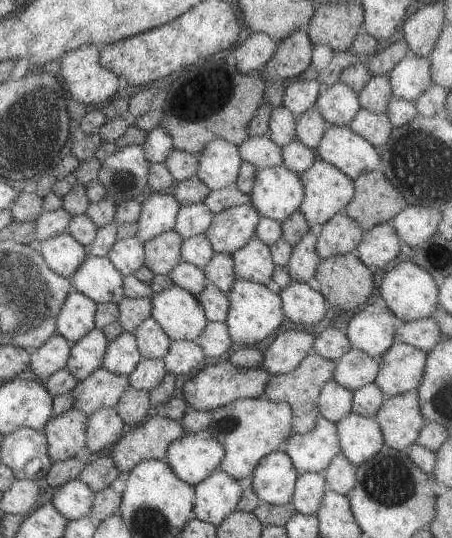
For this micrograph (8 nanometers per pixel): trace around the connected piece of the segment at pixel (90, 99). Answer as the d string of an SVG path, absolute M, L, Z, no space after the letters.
M83 44L60 57L59 77L67 96L94 107L103 106L117 95L117 76L100 66L100 50Z

